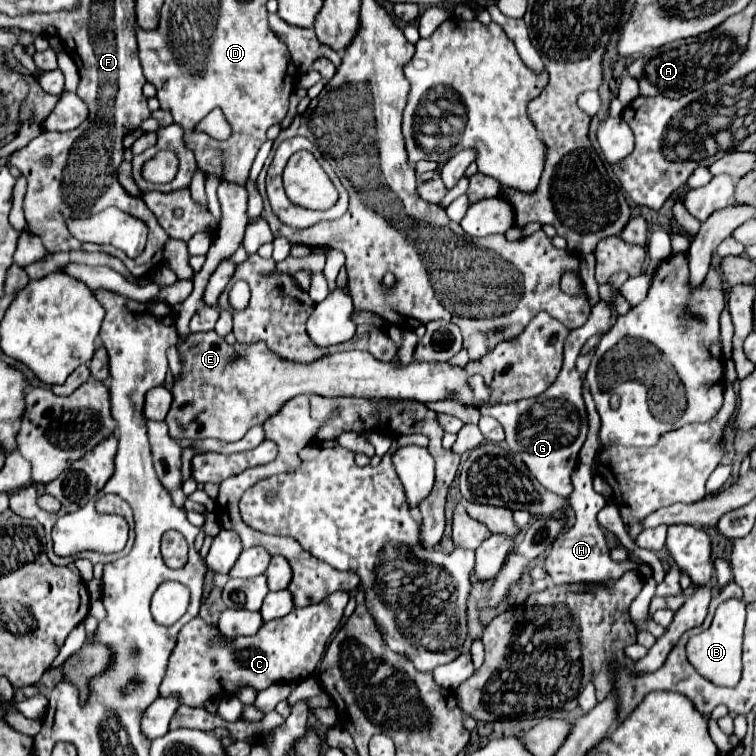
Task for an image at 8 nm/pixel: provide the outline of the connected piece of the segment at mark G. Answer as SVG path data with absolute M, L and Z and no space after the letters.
M600 300L592 306L592 312L580 328L570 330L566 342L564 342L564 366L554 380L554 384L542 392L536 398L522 398L514 404L492 404L492 406L480 406L482 414L494 416L504 432L506 432L506 444L512 454L520 456L522 462L528 466L528 470L546 486L546 490L568 498L572 494L572 472L578 468L578 450L582 448L582 442L586 440L588 422L586 422L586 408L582 400L582 378L576 370L574 362L580 356L582 344L598 332L608 332L612 324L616 322L616 310Z

